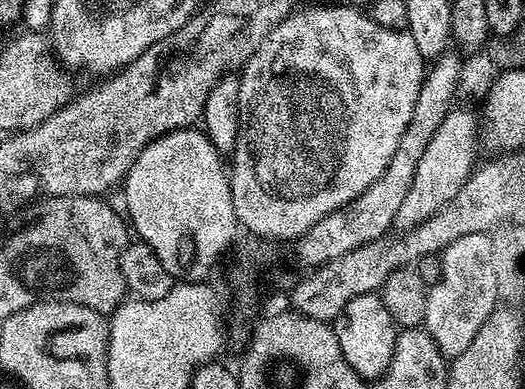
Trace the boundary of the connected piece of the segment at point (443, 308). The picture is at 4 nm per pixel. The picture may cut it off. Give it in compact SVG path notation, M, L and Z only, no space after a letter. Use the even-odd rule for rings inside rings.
M489 234L459 236L440 257L441 281L428 287L423 328L435 340L438 352L446 360L452 360L467 352L467 344L475 340L475 332L483 328L487 316L499 305L497 260Z

